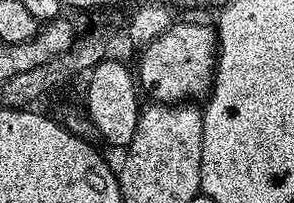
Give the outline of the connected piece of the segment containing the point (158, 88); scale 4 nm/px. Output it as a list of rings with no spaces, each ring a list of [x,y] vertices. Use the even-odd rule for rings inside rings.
[[[186,21],[183,25],[181,25],[181,23],[175,23],[171,25],[168,31],[164,31],[164,35],[160,35],[160,39],[156,39],[151,45],[145,46],[145,48],[141,50],[141,53],[142,58],[138,61],[138,69],[136,65],[136,80],[140,86],[141,92],[145,94],[145,96],[147,93],[147,95],[150,96],[149,100],[151,102],[160,105],[177,105],[179,103],[186,103],[191,99],[198,99],[194,97],[205,98],[214,87],[214,70],[218,67],[218,34],[213,24],[201,25],[198,21]]]

